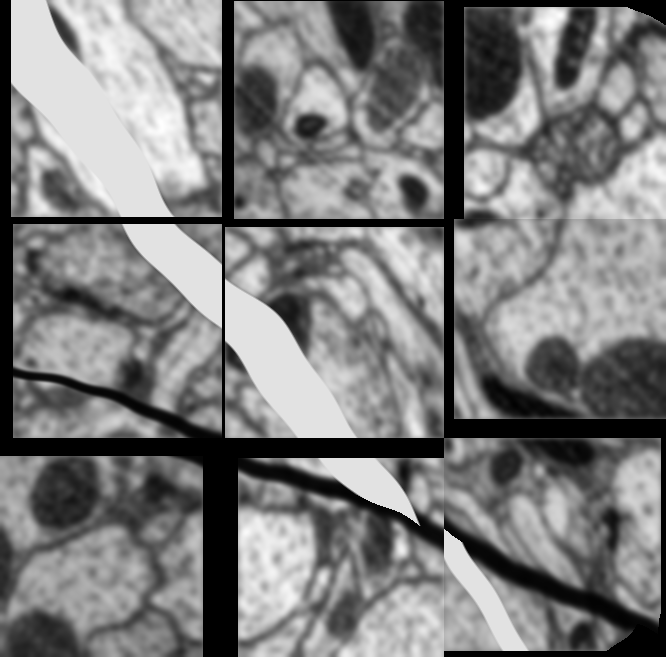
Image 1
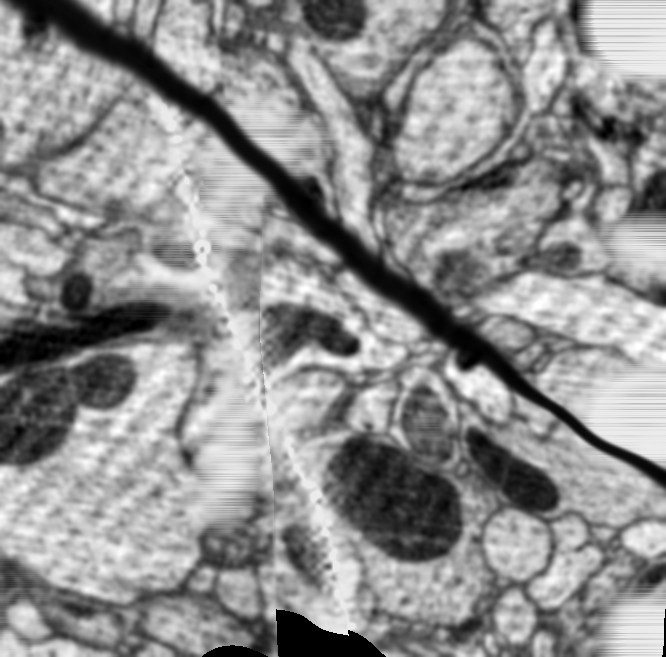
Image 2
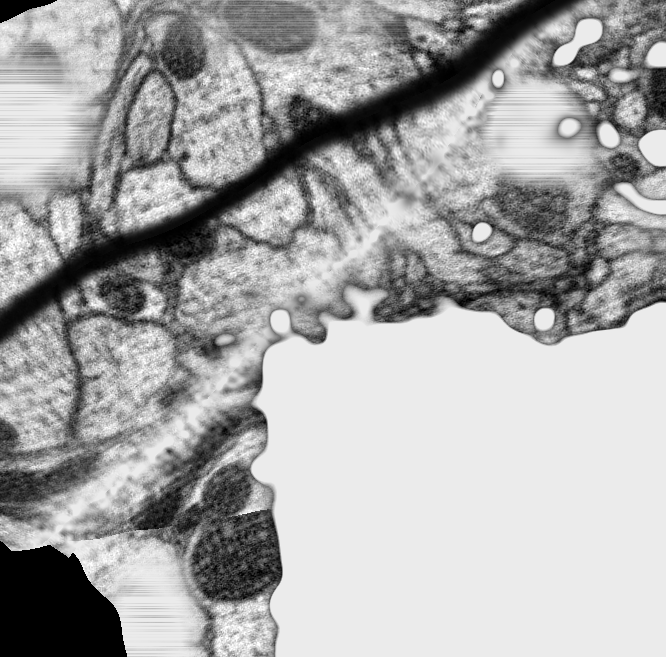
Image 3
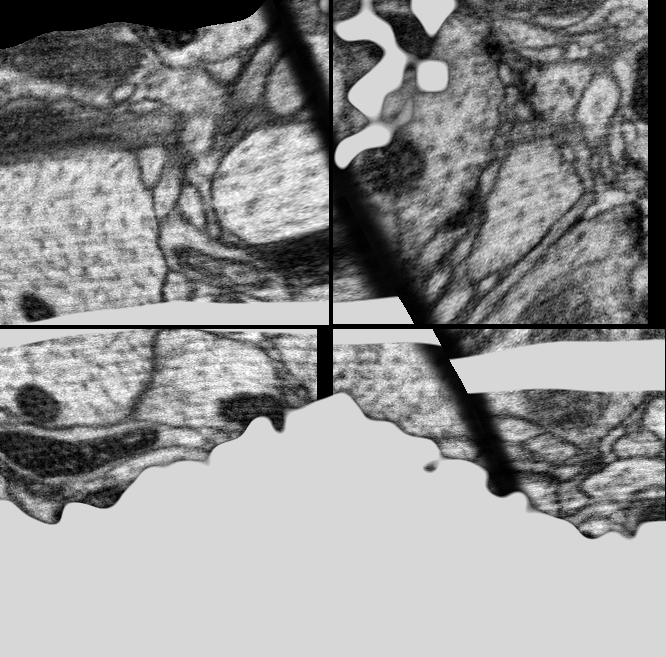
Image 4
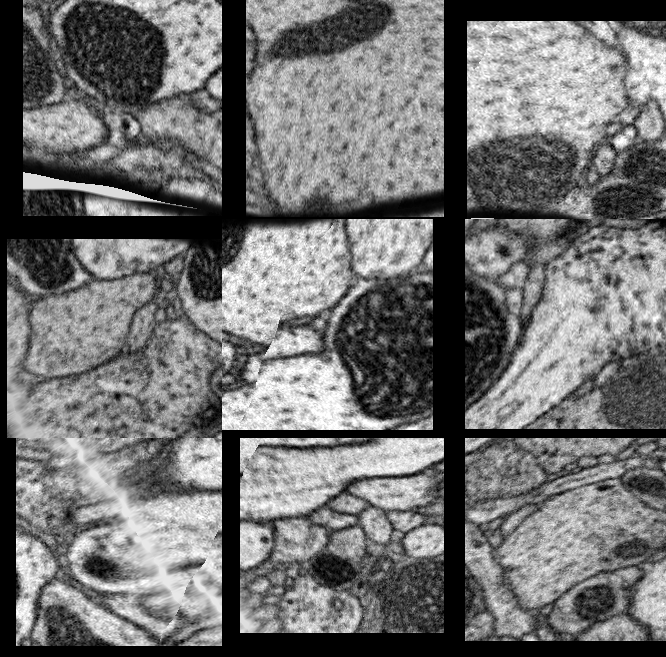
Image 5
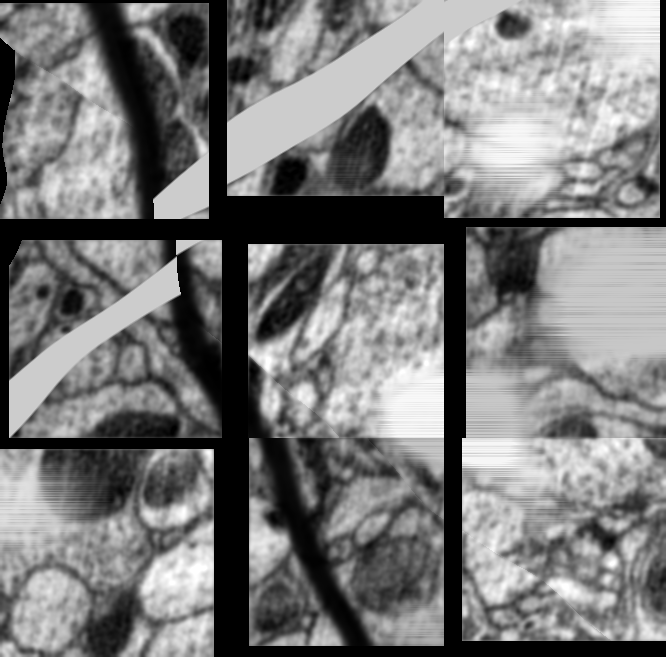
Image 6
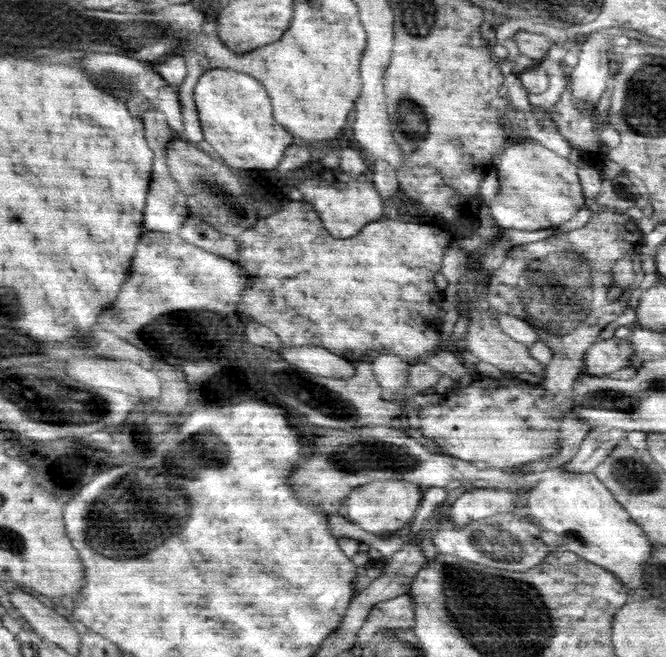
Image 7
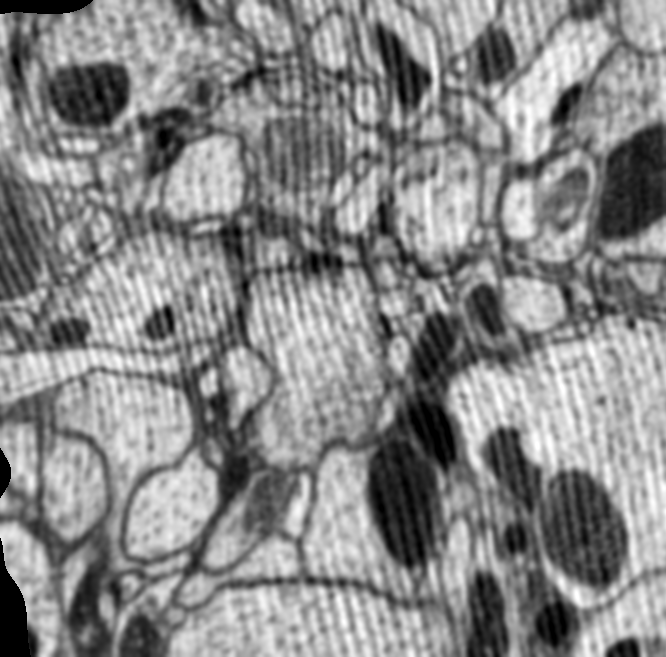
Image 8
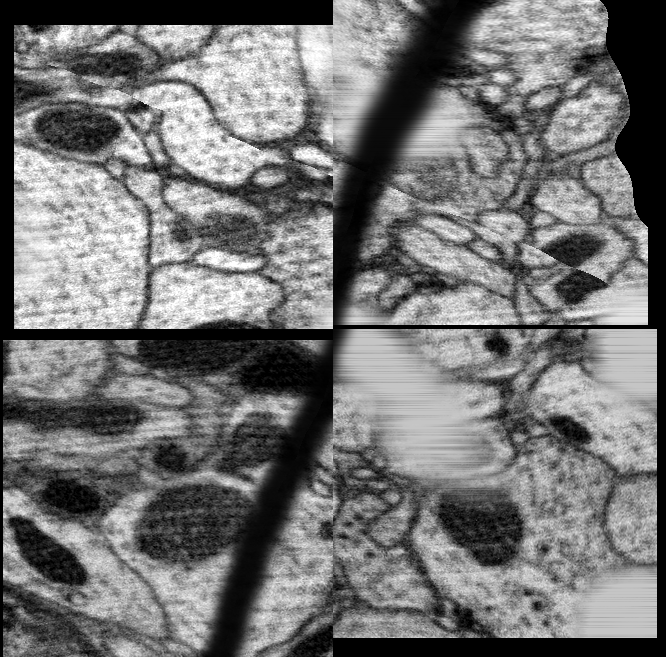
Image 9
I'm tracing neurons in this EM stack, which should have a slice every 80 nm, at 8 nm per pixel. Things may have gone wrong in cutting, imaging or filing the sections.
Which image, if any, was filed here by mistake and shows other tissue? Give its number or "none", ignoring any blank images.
5

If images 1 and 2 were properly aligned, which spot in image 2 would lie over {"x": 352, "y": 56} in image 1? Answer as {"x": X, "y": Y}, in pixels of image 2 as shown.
{"x": 478, "y": 433}

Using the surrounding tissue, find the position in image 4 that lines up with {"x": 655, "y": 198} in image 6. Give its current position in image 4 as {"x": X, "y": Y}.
{"x": 209, "y": 116}

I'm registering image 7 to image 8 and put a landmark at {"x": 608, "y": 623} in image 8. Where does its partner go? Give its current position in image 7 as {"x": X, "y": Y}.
{"x": 51, "y": 533}

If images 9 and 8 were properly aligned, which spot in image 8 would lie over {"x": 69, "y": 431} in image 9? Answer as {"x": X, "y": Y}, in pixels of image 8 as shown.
{"x": 498, "y": 622}

